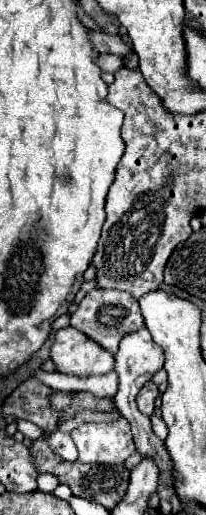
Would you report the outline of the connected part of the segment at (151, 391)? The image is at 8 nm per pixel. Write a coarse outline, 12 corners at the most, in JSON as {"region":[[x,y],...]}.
{"region":[[153,382],[139,390],[137,406],[151,418],[159,390]]}

